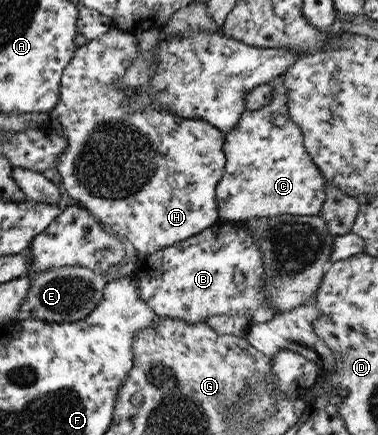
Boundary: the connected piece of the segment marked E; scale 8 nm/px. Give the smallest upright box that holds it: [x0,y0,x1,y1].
[18,266,108,323]

